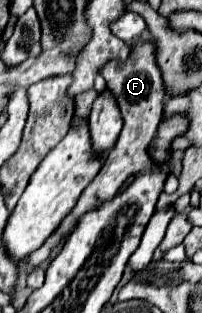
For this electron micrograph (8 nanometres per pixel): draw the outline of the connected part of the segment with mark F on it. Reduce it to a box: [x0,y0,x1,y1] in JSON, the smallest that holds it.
[25,38,165,268]

